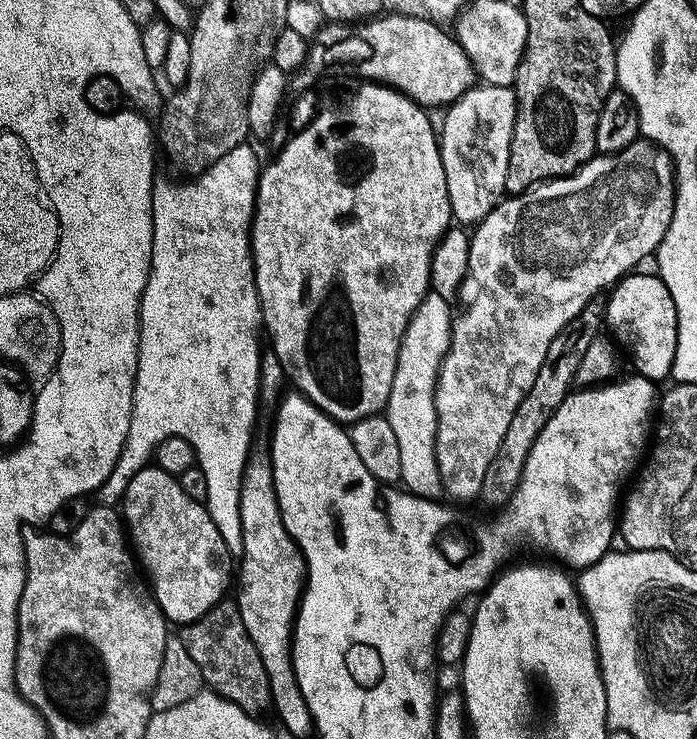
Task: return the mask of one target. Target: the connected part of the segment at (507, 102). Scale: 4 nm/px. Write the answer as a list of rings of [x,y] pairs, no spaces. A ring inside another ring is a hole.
[[[480,84],[453,103],[445,114],[440,141],[453,221],[461,227],[474,228],[492,213],[508,192],[506,179],[517,124],[516,92],[513,87]]]

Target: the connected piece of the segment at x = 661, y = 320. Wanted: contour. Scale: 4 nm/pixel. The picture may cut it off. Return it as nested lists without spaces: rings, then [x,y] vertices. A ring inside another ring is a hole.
[[[629,274],[611,289],[612,297],[606,300],[606,324],[609,329],[612,327],[611,335],[621,345],[624,343],[636,359],[635,371],[639,375],[653,382],[667,381],[678,350],[678,310],[670,290],[666,290],[666,282],[662,282],[659,275],[640,275]]]

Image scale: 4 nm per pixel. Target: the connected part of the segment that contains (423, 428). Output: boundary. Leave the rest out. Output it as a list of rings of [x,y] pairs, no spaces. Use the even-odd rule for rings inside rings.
[[[430,292],[423,300],[422,306],[415,312],[414,318],[407,328],[403,338],[403,346],[400,347],[398,371],[394,376],[394,387],[390,394],[390,402],[386,409],[386,415],[394,434],[397,435],[398,446],[401,447],[402,480],[403,487],[413,496],[422,497],[424,500],[437,501],[443,495],[442,478],[437,466],[435,448],[437,446],[437,410],[435,396],[438,378],[443,360],[449,352],[452,336],[452,324],[454,312],[451,312],[451,303],[441,295]]]

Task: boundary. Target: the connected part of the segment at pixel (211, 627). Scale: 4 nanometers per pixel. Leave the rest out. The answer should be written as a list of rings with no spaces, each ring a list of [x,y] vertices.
[[[222,603],[181,632],[184,633],[179,633],[178,638],[186,646],[190,658],[194,658],[198,670],[202,670],[204,683],[211,691],[257,718],[271,709],[270,678],[266,675],[266,666],[262,666],[262,654],[258,654],[250,634],[246,634],[239,603]]]

